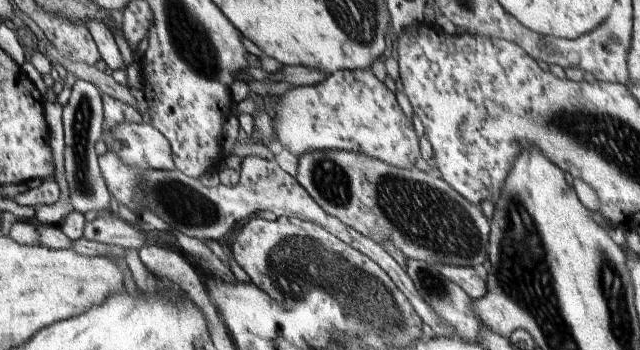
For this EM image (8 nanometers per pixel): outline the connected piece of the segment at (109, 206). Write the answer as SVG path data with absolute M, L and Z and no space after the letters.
M77 79L72 87L69 102L63 107L65 174L70 190L70 201L75 211L82 215L89 210L99 214L114 210L113 198L103 178L96 152L96 144L104 129L102 93L97 85Z

